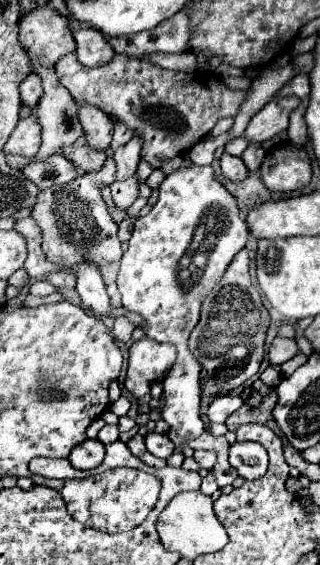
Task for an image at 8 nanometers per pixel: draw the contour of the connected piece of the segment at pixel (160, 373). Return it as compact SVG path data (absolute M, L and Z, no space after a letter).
M151 339L135 341L129 347L129 369L125 389L135 397L145 397L151 383L161 383L175 359L173 345L157 343Z

